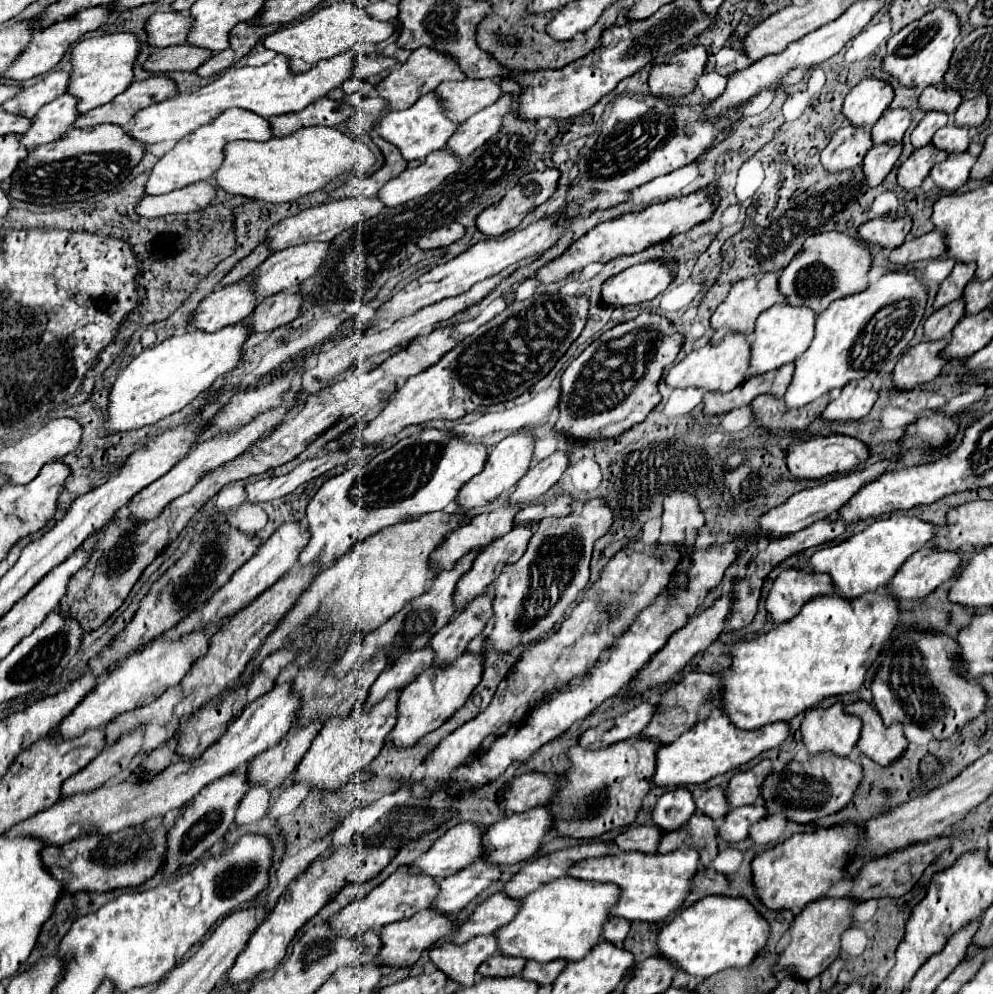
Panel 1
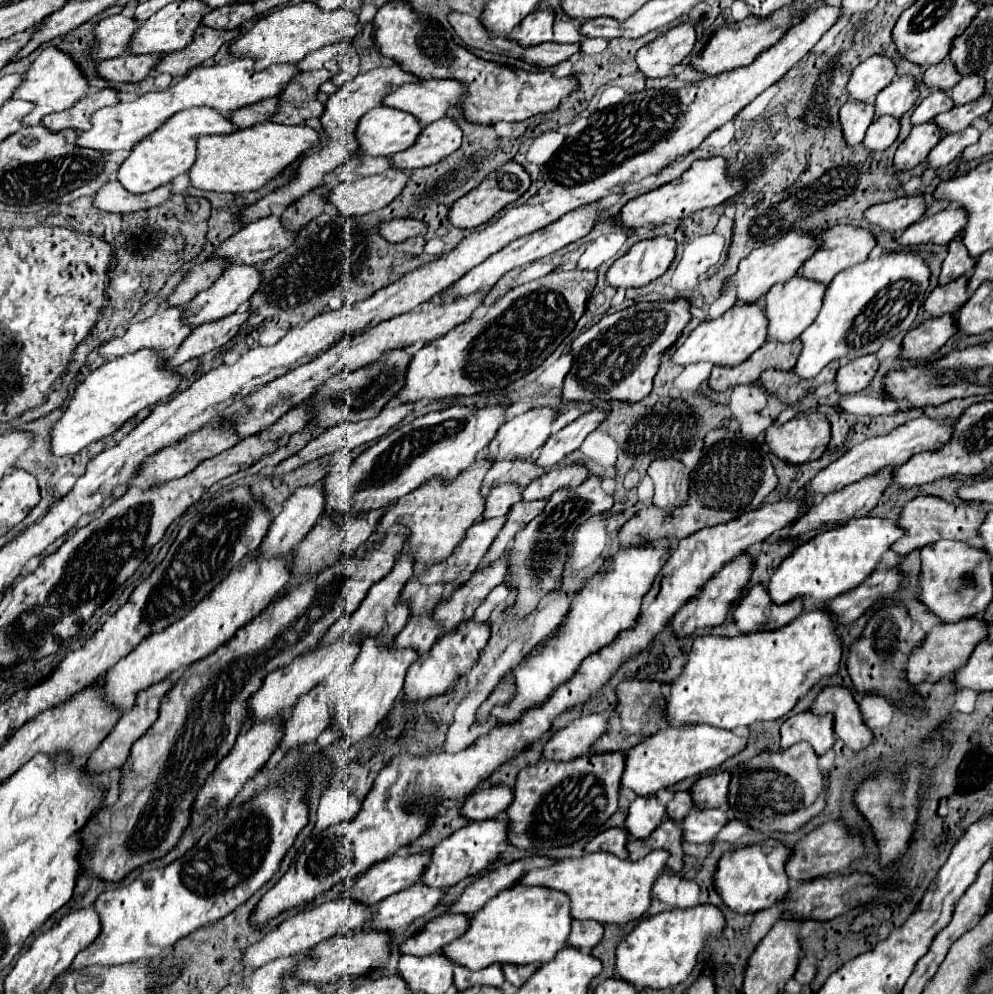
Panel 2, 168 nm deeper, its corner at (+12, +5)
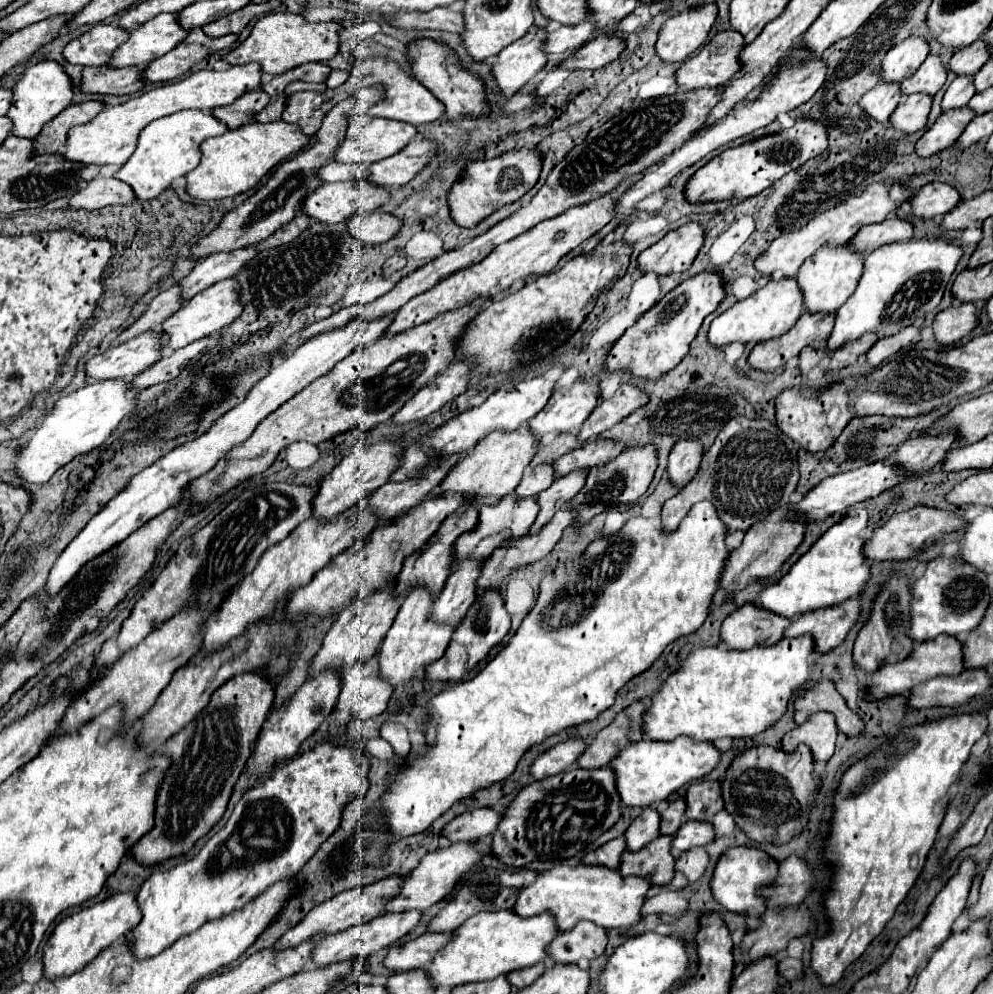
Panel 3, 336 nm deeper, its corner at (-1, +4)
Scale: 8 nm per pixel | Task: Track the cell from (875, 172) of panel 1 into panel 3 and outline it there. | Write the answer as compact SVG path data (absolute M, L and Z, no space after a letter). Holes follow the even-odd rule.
M912 95L910 99L902 101L896 107L896 111L890 115L892 127L906 135L912 135L924 129L928 113L930 113L930 103L932 99L926 99L926 95Z

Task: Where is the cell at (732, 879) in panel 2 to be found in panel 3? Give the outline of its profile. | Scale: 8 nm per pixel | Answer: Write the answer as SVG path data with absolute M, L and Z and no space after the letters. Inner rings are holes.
M754 847L728 849L720 857L720 861L714 869L714 877L710 883L712 895L724 909L728 909L732 913L756 911L758 915L762 915L766 911L766 901L760 895L760 889L770 887L770 883L774 883L774 879L778 877L778 867L780 867L780 863L760 849L754 849Z

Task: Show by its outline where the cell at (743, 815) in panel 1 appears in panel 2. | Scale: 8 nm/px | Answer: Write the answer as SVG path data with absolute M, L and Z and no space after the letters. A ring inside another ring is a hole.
M691 810L683 820L683 842L709 844L727 824L727 810Z

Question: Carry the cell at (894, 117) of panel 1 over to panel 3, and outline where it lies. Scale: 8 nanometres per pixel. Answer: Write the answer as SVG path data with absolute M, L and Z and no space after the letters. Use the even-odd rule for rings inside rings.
M930 55L912 77L902 81L902 99L914 93L924 93L928 97L934 97L944 83L946 83L946 67L940 63L938 57Z

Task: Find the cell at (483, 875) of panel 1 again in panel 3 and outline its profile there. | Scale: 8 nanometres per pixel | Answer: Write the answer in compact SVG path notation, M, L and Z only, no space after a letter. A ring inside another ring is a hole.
M402 911L402 913L386 913L380 917L374 917L368 923L356 925L356 927L348 927L346 931L338 931L332 935L326 935L324 939L320 939L320 943L314 947L314 955L312 955L312 963L316 967L334 963L334 961L346 961L352 957L368 957L370 953L376 953L392 943L396 943L398 939L402 939L404 935L408 935L422 919L422 911Z

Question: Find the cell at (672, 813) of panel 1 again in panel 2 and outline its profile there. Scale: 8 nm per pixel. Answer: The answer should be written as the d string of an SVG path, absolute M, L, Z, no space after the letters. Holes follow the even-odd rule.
M639 796L631 802L625 830L629 838L647 838L663 820L665 806L655 796Z

